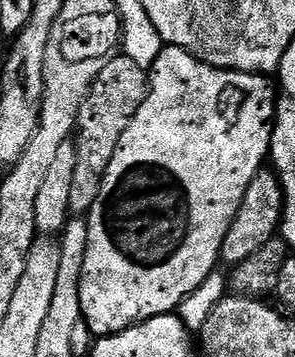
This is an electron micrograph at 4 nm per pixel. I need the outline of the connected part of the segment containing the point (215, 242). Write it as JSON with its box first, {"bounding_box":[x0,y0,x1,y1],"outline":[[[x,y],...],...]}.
{"bounding_box":[79,47,278,337],"outline":[[[162,47],[159,58],[155,58],[151,69],[149,93],[145,95],[143,106],[139,106],[135,118],[131,118],[131,126],[123,130],[123,138],[119,138],[119,146],[111,158],[111,166],[107,166],[107,174],[103,178],[99,198],[87,213],[89,233],[79,282],[79,302],[81,319],[94,337],[114,336],[116,332],[142,324],[145,320],[176,313],[177,307],[201,285],[203,278],[207,278],[218,267],[223,238],[227,238],[227,230],[243,202],[243,194],[247,194],[247,186],[251,186],[251,178],[255,178],[255,174],[262,171],[264,164],[261,163],[264,160],[266,163],[269,156],[269,144],[273,141],[273,122],[277,119],[278,97],[274,85],[273,88],[269,85],[269,80],[270,77],[265,74],[234,72],[227,68],[216,68],[205,64],[182,48]]]}

